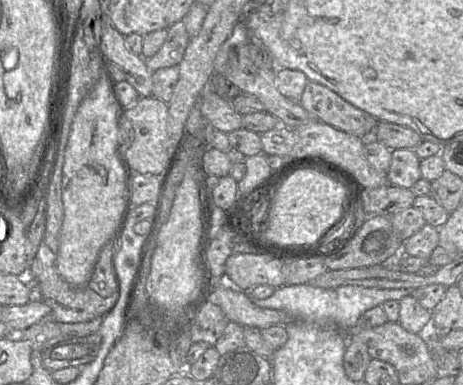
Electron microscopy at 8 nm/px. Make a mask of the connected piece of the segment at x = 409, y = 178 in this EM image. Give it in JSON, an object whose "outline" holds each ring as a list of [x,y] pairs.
{"outline":[[[412,149],[392,150],[391,164],[387,172],[388,183],[411,189],[422,178],[420,161]]]}

